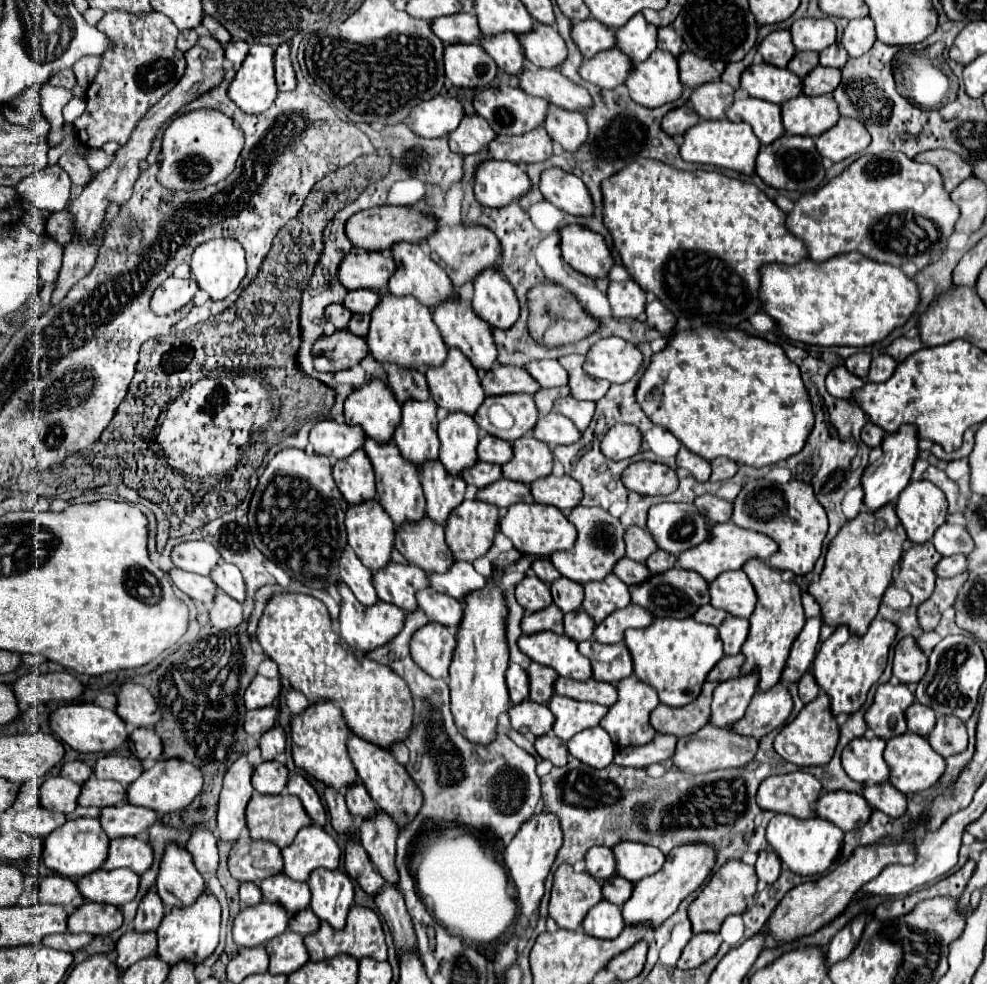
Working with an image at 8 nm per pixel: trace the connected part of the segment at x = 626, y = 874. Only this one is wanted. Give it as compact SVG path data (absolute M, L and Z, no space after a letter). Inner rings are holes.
M620 841L612 847L616 857L616 875L636 883L662 869L666 857L658 847L640 841Z

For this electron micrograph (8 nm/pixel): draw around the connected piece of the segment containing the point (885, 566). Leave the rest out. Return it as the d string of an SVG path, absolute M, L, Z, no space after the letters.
M886 505L886 507L882 507L874 513L860 513L854 521L848 521L844 525L844 529L840 529L840 533L832 539L832 543L828 547L820 579L808 587L808 593L820 605L824 625L830 625L830 627L846 625L852 635L862 635L868 629L868 625L872 623L872 619L878 613L882 595L884 595L884 591L888 589L888 585L892 581L894 563L902 557L902 551L904 551L902 543L904 541L906 541L906 531L900 525L892 505Z

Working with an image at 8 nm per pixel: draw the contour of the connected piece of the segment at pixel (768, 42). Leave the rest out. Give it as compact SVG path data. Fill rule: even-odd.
M778 29L768 33L758 45L758 53L764 57L766 63L772 63L776 67L786 67L792 55L796 53L794 43L790 39L790 31Z

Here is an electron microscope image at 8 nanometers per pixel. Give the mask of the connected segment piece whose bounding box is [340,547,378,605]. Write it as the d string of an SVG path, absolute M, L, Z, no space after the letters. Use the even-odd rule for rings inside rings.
M348 547L340 555L340 577L362 605L374 605L378 601L376 589L372 587L372 571L364 567L356 553Z

